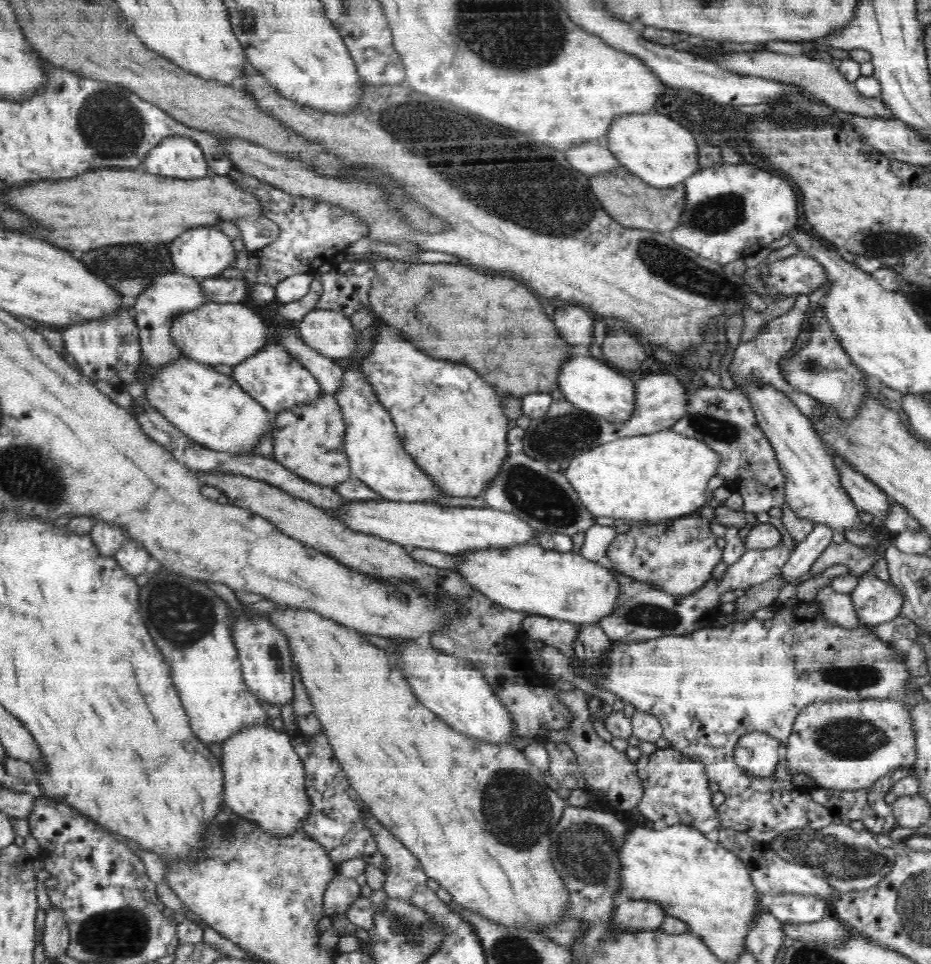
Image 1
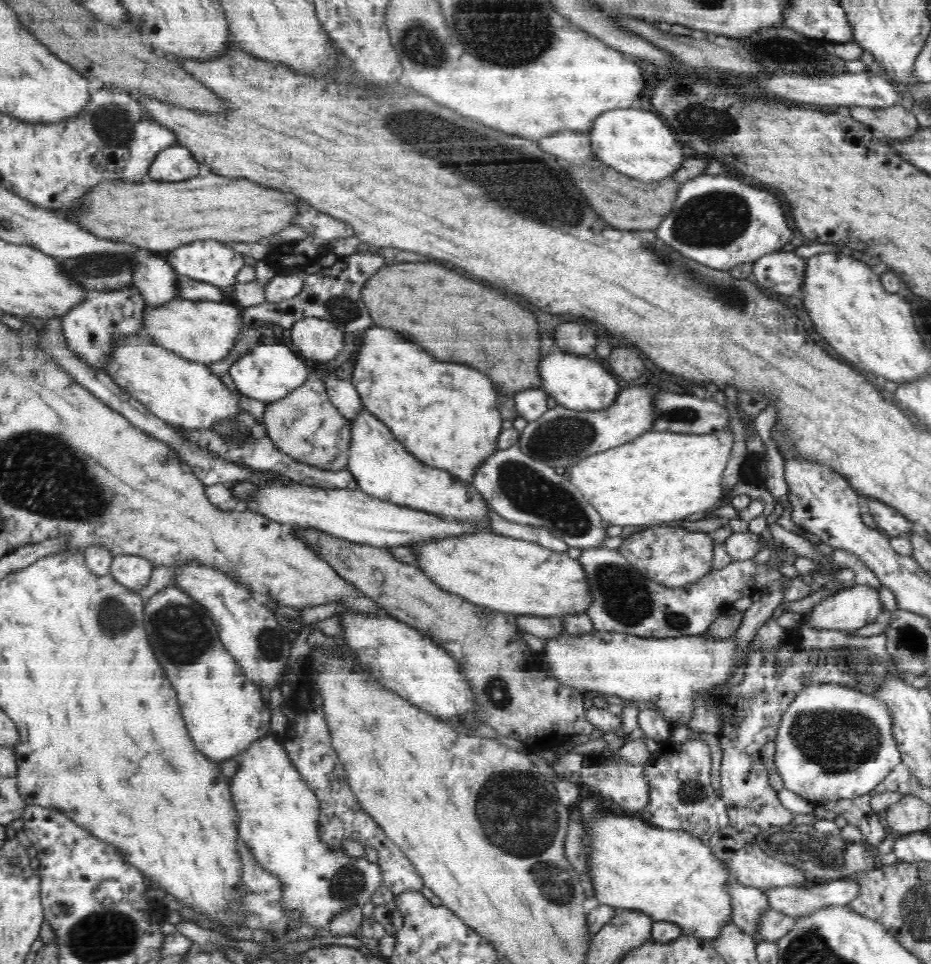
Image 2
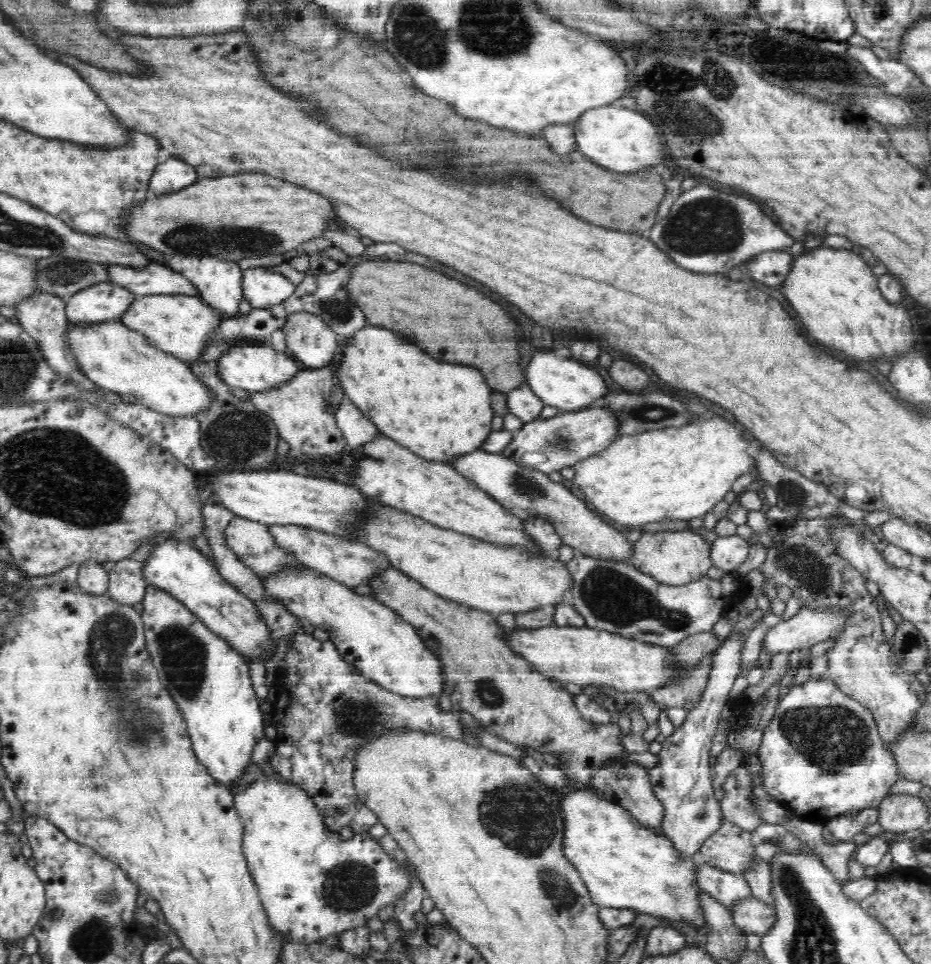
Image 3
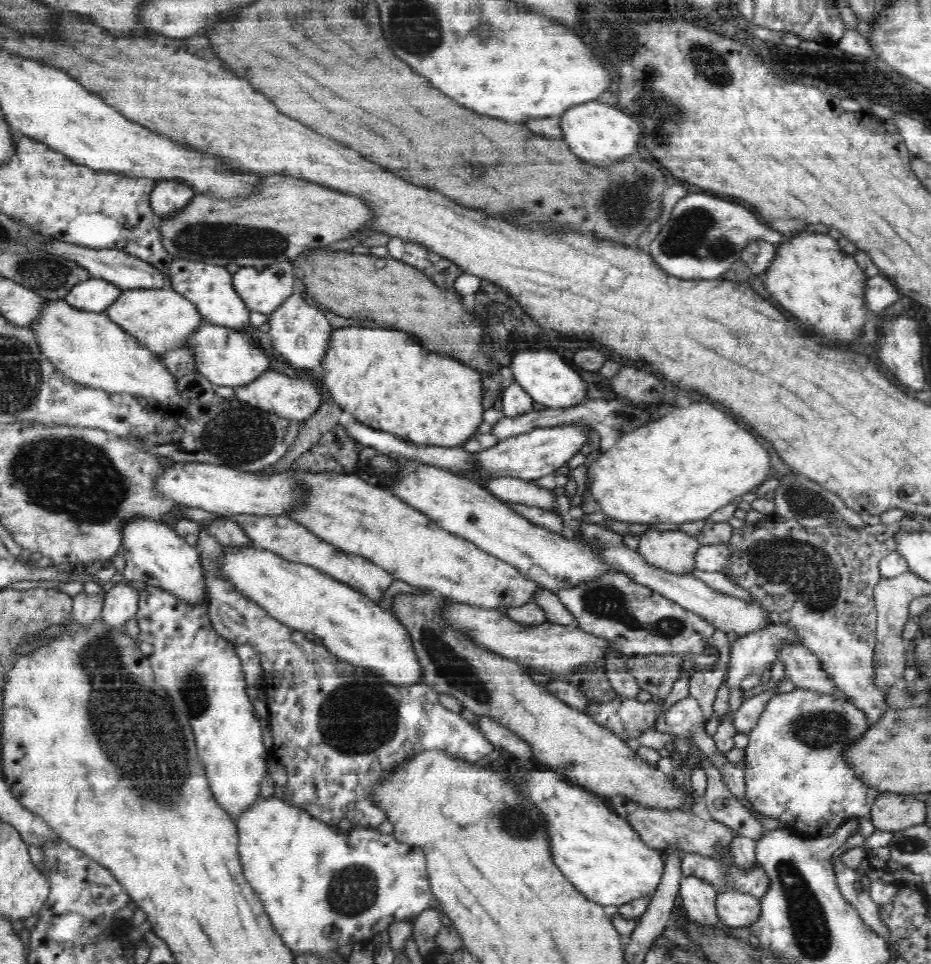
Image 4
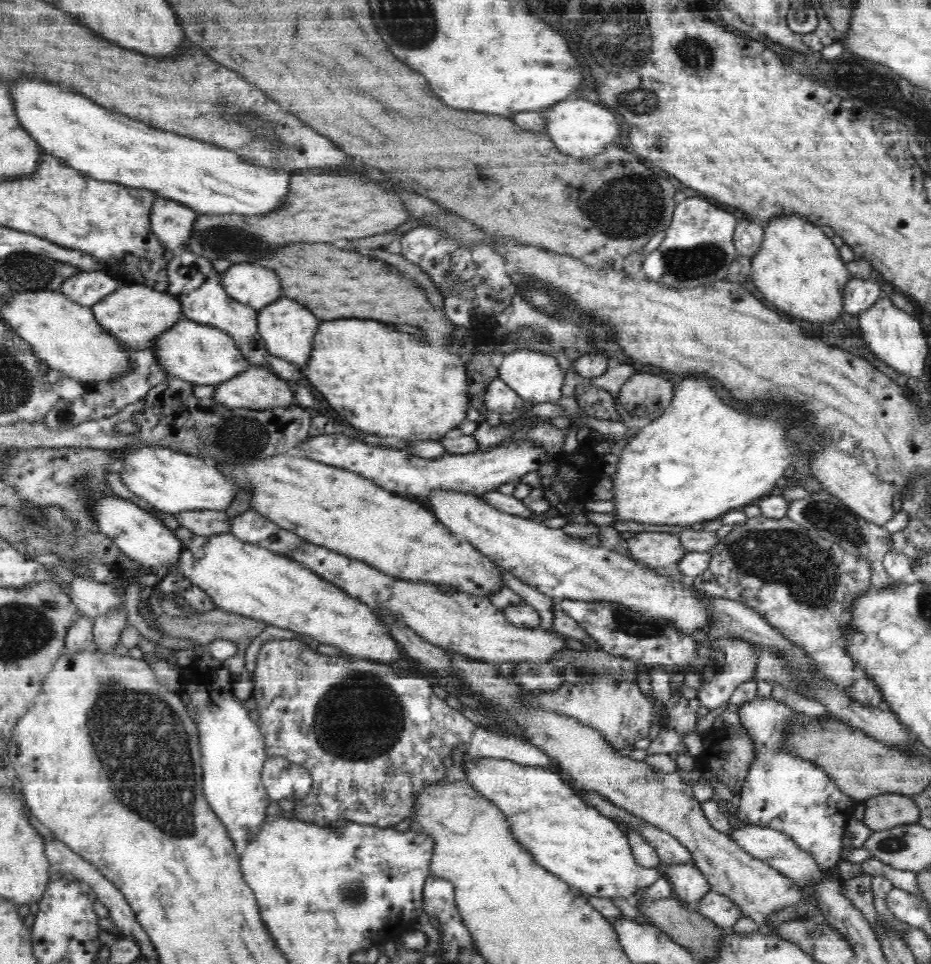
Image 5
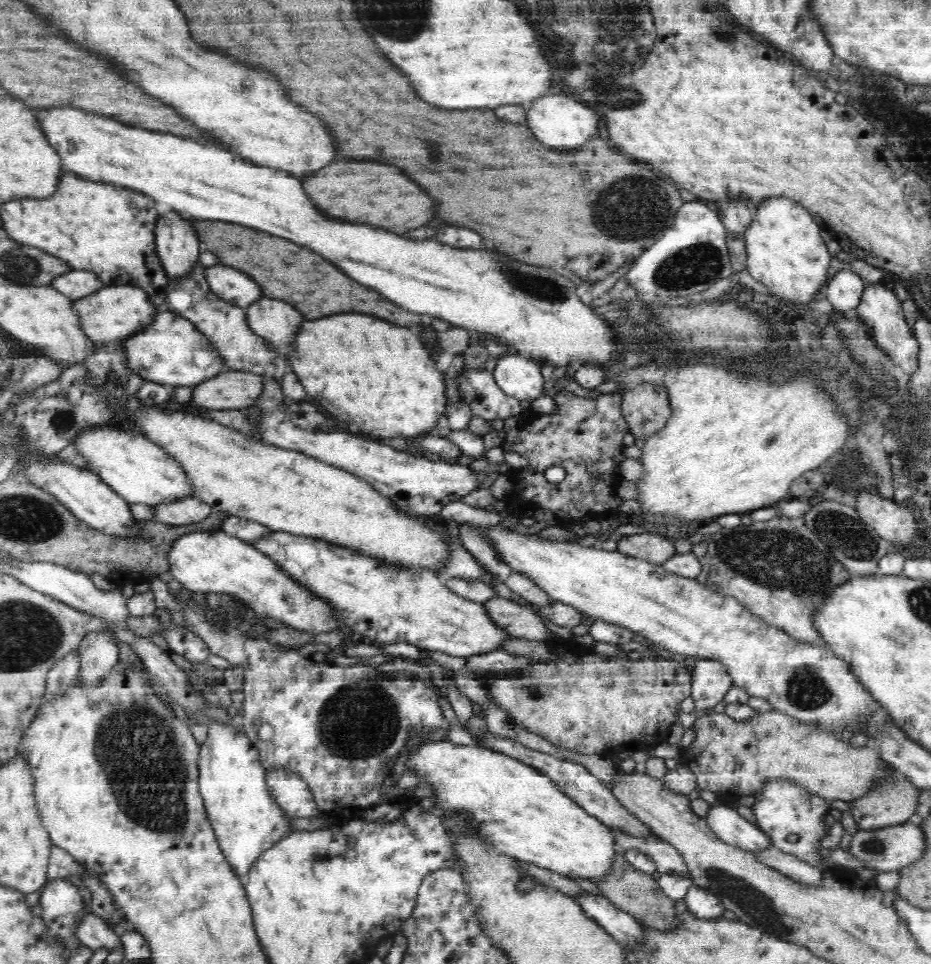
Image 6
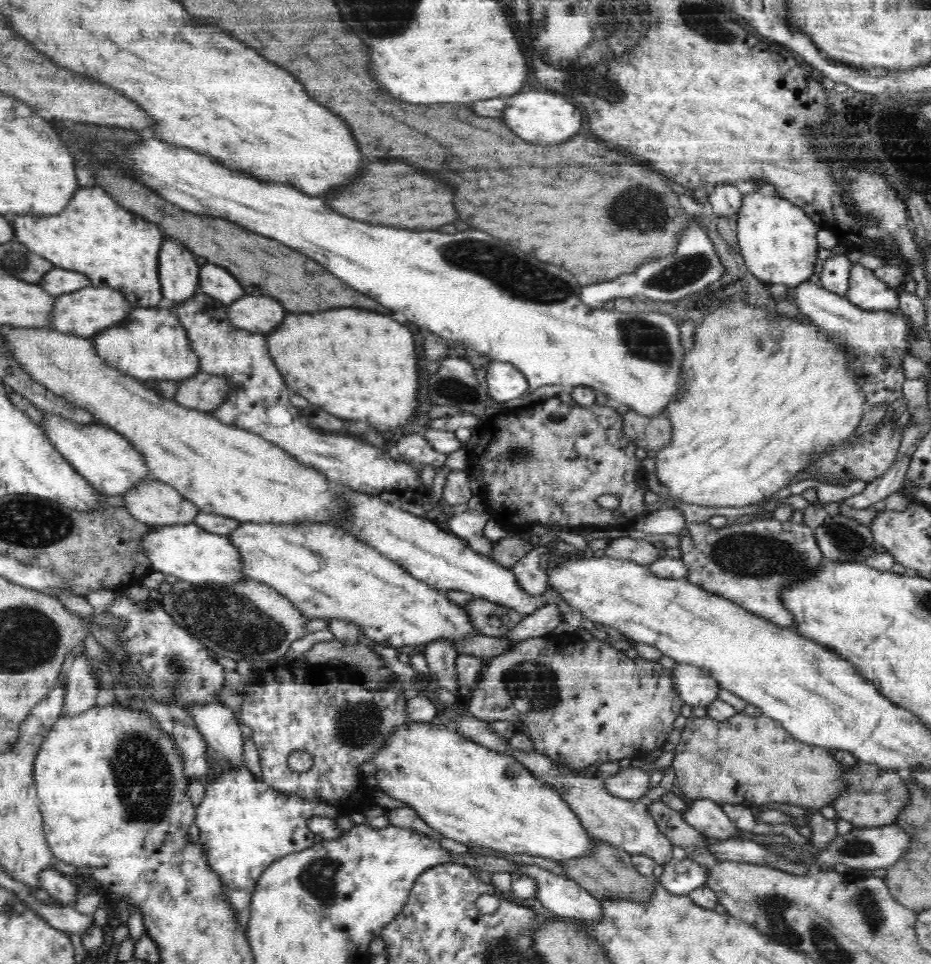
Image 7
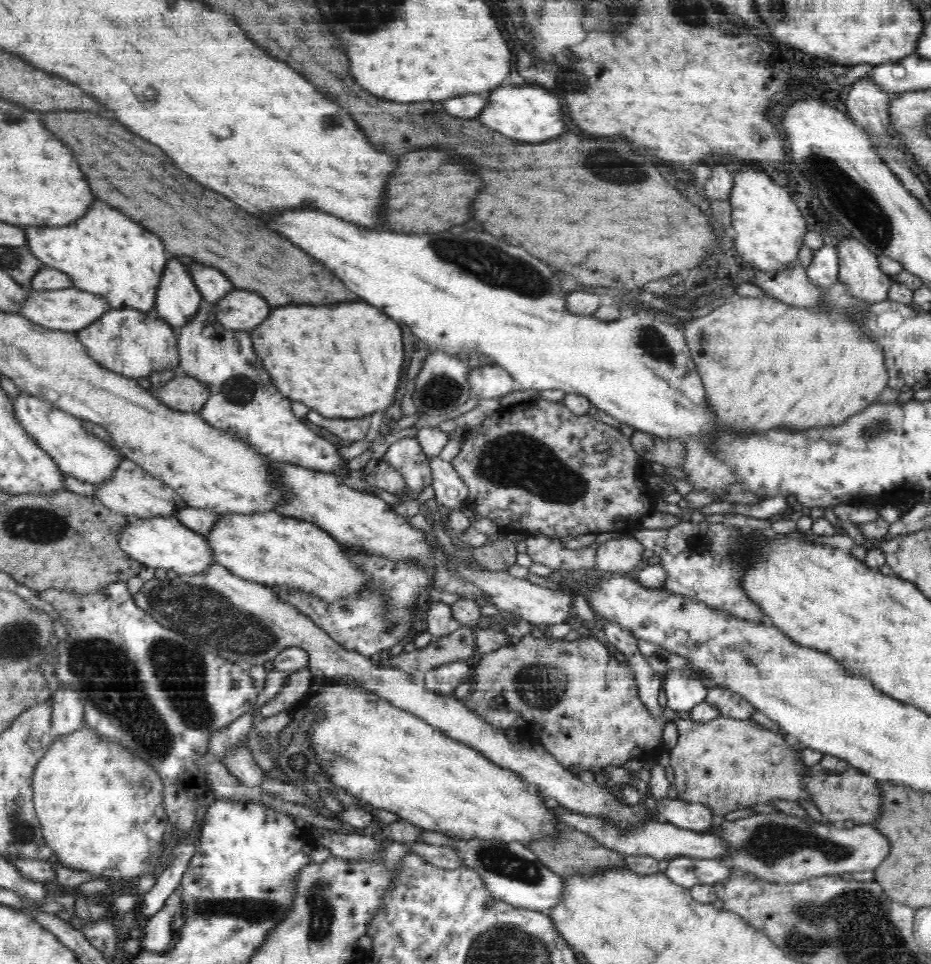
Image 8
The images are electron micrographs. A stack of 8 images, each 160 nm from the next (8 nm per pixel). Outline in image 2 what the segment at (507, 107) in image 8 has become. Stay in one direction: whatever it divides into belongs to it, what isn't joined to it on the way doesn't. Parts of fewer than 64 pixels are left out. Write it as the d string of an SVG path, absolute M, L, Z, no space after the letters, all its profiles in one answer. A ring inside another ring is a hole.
M628 107L604 112L596 118L594 127L588 133L594 158L645 183L660 183L671 178L671 174L680 168L685 159L683 142L672 134L670 125L646 110Z

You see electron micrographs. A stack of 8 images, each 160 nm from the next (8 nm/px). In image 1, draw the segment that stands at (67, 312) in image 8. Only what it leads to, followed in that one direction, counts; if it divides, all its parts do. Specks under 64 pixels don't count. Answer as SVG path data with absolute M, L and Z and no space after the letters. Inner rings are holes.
M204 303L197 309L179 314L171 326L172 342L181 348L183 356L205 365L217 366L226 364L235 367L243 360L250 359L252 355L258 354L260 350L267 346L267 329L264 320L260 315L254 313L250 308L242 303Z

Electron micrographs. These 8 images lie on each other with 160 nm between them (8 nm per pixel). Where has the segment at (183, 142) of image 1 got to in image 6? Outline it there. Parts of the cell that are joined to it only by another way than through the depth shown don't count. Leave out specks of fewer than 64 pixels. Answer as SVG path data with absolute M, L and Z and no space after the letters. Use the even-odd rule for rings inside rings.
M176 210L164 213L157 218L155 228L155 247L162 261L163 269L167 273L170 284L193 268L193 264L199 260L200 250L198 249L199 237L195 233L194 225L190 219Z

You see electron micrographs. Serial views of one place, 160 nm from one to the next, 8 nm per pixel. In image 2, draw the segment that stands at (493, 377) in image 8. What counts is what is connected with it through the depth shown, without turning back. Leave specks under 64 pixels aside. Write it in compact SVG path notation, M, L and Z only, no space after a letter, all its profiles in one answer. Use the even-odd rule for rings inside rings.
M554 352L548 356L548 360L544 360L544 386L540 388L546 390L557 404L580 411L606 410L615 402L620 392L618 378L614 378L614 374L608 374L606 366L600 366L598 360L564 352Z

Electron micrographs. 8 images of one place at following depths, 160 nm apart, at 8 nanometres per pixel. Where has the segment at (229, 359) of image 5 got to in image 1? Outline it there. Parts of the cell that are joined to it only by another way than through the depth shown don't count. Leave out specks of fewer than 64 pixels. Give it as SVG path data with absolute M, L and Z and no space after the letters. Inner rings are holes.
M274 343L267 344L258 354L233 367L232 377L254 400L259 401L273 415L291 410L294 406L316 402L318 398L324 396L324 389L315 376L312 376L312 373L294 356Z

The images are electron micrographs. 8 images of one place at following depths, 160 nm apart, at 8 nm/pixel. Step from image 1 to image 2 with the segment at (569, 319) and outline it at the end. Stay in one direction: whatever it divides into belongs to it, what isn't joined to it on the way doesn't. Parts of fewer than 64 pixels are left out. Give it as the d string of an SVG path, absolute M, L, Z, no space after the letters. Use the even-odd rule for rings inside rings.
M568 322L556 328L556 344L574 354L590 354L596 348L596 336L590 326Z

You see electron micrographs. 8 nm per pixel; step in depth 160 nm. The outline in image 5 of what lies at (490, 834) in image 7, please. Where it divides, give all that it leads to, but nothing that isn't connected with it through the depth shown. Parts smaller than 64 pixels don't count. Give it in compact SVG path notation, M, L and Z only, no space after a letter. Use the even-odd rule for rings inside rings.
M476 759L463 763L466 777L483 796L492 796L508 816L512 816L512 828L516 828L516 836L536 852L536 860L540 866L548 869L564 882L582 893L604 898L628 898L639 888L649 887L662 878L657 866L640 865L631 852L630 841L626 830L604 816L576 793L572 785L562 778L559 772L548 768L527 767L511 760Z

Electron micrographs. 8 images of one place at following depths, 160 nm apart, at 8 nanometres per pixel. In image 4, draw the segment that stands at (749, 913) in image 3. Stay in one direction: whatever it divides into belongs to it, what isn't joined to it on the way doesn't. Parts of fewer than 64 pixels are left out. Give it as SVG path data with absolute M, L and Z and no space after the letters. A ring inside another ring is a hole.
M724 890L715 903L719 923L727 927L749 927L760 916L761 901L751 894Z

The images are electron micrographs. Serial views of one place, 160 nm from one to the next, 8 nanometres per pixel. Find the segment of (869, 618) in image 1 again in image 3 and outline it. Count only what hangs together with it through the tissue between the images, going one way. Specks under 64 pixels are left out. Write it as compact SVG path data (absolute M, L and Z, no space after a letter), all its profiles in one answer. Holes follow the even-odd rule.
M830 605L825 608L802 607L796 615L778 622L774 628L767 629L761 648L771 656L782 652L792 652L794 650L802 650L802 648L809 648L812 645L824 642L843 633L849 623L849 616L852 616L850 609L840 607L840 605Z

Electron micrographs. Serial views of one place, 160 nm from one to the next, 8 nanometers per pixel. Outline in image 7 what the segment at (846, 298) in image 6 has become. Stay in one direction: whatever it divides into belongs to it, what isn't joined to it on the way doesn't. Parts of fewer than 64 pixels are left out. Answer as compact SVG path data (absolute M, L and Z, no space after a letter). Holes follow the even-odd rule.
M845 253L834 254L826 259L820 274L820 286L833 294L848 294L851 262Z

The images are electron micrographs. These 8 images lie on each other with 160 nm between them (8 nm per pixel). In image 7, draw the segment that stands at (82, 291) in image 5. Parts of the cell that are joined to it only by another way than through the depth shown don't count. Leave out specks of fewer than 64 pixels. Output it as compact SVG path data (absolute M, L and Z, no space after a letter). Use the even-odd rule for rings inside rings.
M52 267L41 279L39 286L55 297L68 295L83 290L86 286L92 286L91 279L88 280L84 274L58 267Z

